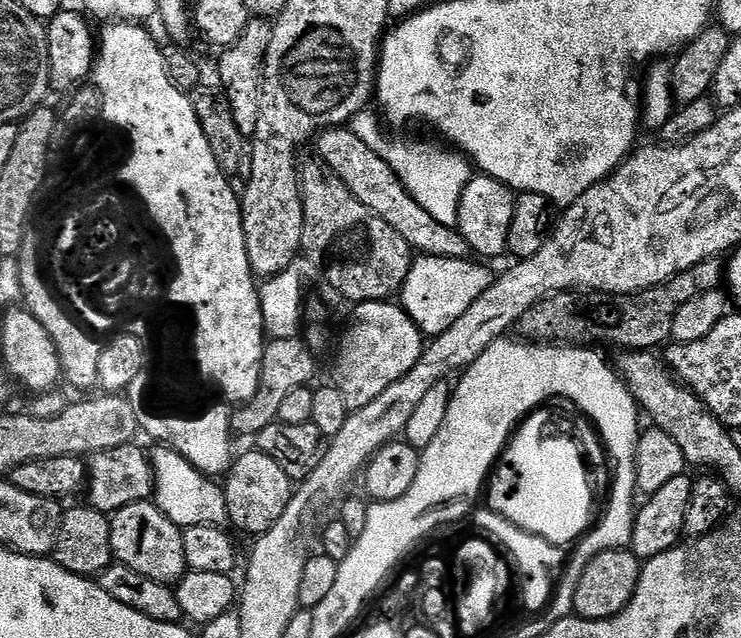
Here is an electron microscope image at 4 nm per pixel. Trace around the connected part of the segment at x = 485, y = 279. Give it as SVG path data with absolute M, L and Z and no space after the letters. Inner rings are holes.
M417 257L400 291L400 304L423 335L440 336L492 285L494 274L473 259Z

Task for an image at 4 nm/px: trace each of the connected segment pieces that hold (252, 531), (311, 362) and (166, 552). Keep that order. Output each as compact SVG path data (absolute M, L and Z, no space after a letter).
M249 450L241 456L239 453L233 459L222 487L231 527L236 527L242 532L249 532L249 537L255 538L261 536L266 530L270 530L270 526L274 526L274 522L278 522L278 518L286 514L286 506L294 491L294 482L286 474L286 470L282 470L278 462L274 462L274 458Z
M269 339L264 346L264 361L260 364L260 389L253 400L239 405L236 412L231 413L233 433L237 437L254 438L262 430L266 430L266 426L277 423L276 415L286 394L290 394L290 390L298 390L313 383L311 380L316 376L316 356L317 353L303 339Z
M139 500L130 506L122 506L111 513L110 546L112 555L119 563L130 566L130 570L138 570L146 578L154 578L154 582L175 585L189 571L186 562L186 550L182 550L184 533L180 526L160 512L155 503Z

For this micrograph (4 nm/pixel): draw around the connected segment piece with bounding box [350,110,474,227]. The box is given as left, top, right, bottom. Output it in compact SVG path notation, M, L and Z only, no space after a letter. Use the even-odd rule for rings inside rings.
M359 112L350 121L354 134L358 134L358 138L362 138L362 142L366 142L366 146L377 152L388 163L390 170L398 174L402 186L406 186L406 190L414 198L414 202L422 206L422 210L429 211L443 225L455 227L462 190L466 190L474 175L474 168L468 157L451 147L435 148L428 140L391 140L390 137L384 136L383 130L380 129L381 117L373 112Z

